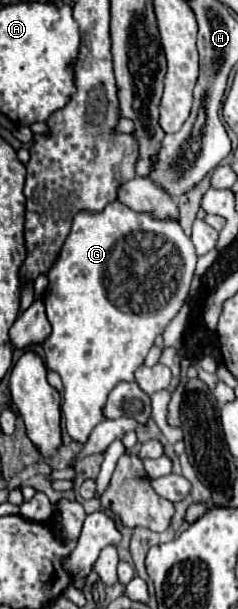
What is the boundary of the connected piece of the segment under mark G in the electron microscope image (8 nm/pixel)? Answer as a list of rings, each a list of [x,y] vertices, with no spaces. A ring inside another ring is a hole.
[[[110,202],[100,212],[80,210],[74,216],[60,258],[48,272],[50,284],[44,292],[46,314],[52,324],[52,332],[44,342],[46,366],[62,378],[62,414],[66,420],[66,432],[72,440],[86,444],[94,426],[106,420],[104,404],[110,390],[118,382],[134,380],[134,372],[144,364],[156,336],[164,332],[188,298],[194,268],[196,252],[178,220],[156,220],[152,214],[134,212],[122,202]],[[134,266],[142,270],[142,278],[134,276]]]

